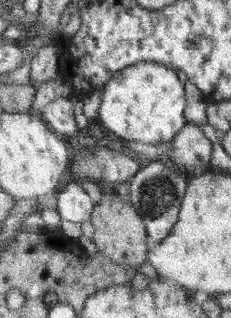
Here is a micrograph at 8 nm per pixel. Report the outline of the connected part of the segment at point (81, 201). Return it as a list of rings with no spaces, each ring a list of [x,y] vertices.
[[[68,182],[57,195],[57,211],[63,220],[80,224],[92,220],[96,205],[80,182]]]

